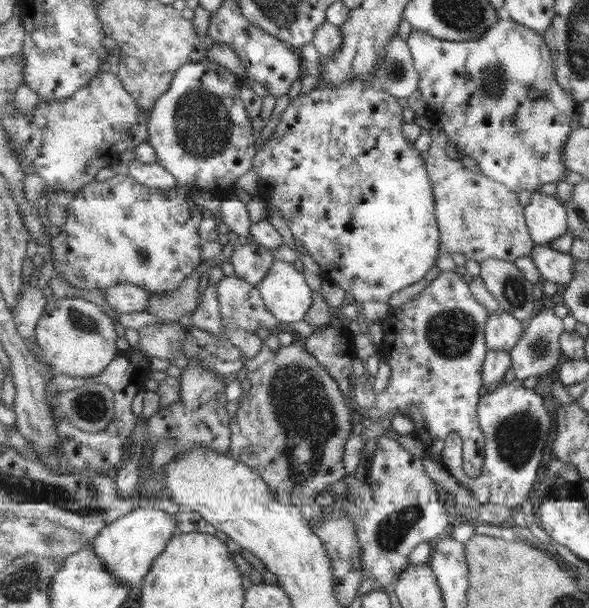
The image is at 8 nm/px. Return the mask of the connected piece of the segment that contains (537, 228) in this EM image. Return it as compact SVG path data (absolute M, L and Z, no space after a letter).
M533 192L528 204L523 207L523 217L534 245L546 246L566 233L566 211L563 203L554 195Z

